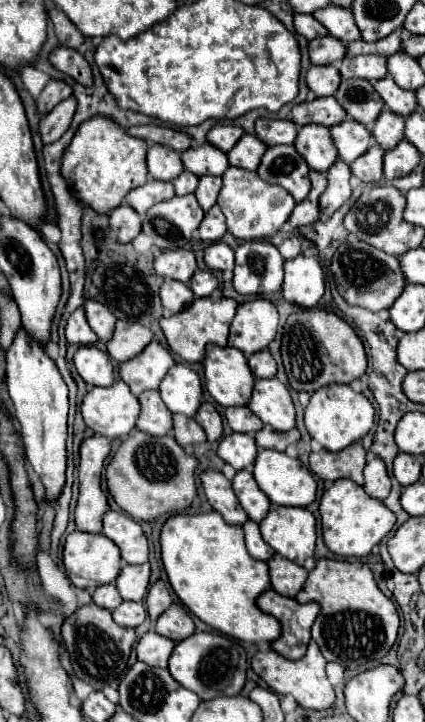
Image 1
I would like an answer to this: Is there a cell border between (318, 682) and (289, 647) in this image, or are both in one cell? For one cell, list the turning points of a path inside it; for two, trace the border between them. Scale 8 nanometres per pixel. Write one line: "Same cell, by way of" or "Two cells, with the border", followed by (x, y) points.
Two cells, with the border (270, 647), (274, 651), (280, 653), (280, 655), (286, 657), (286, 659), (298, 660), (302, 659), (302, 657), (306, 655), (307, 648), (311, 640)

